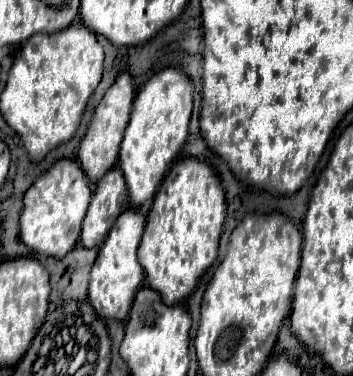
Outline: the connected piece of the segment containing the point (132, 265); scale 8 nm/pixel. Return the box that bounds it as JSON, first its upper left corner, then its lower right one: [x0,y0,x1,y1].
[89,208,145,320]

